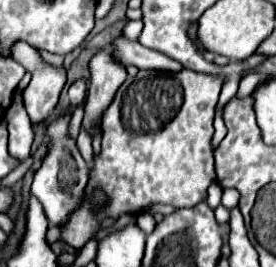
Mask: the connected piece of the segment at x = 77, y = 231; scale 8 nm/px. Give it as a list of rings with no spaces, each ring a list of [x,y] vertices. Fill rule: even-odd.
[[[139,70],[137,76],[127,78],[121,88],[115,94],[115,100],[105,110],[103,116],[103,140],[101,140],[101,152],[95,158],[91,172],[91,182],[87,188],[87,200],[81,204],[81,210],[77,210],[69,224],[63,228],[49,226],[47,230],[47,242],[65,240],[73,248],[81,248],[93,232],[99,230],[99,224],[103,216],[117,218],[123,212],[141,212],[149,204],[171,204],[175,208],[191,208],[199,204],[209,184],[215,182],[215,168],[213,168],[213,150],[211,150],[211,136],[213,136],[213,110],[219,98],[223,86],[221,76],[195,72],[195,70],[179,70],[179,72],[161,72],[161,70]],[[93,186],[99,186],[107,190],[109,194],[109,206],[99,216],[93,216],[89,210],[89,198],[93,192]]]

